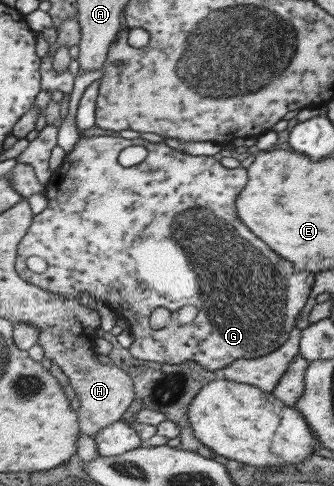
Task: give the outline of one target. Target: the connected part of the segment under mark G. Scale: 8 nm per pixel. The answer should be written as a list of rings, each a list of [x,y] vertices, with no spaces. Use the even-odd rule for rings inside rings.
[[[83,135],[79,138],[78,144],[74,146],[74,150],[70,150],[64,158],[63,164],[60,164],[56,173],[53,174],[51,180],[46,185],[45,195],[48,201],[47,207],[34,216],[34,222],[30,226],[29,233],[22,238],[20,246],[18,246],[17,266],[18,273],[22,277],[28,279],[30,283],[44,290],[56,292],[56,294],[66,295],[71,299],[79,299],[80,292],[86,291],[94,299],[102,300],[115,313],[122,313],[128,321],[130,321],[129,332],[134,337],[134,341],[129,346],[130,356],[138,360],[152,361],[158,363],[166,363],[170,365],[182,364],[188,361],[195,361],[200,364],[206,371],[214,371],[218,373],[220,368],[224,368],[226,364],[238,360],[238,358],[258,358],[265,354],[270,354],[272,350],[276,350],[289,336],[289,332],[293,329],[295,321],[304,315],[307,307],[312,299],[311,290],[314,282],[314,274],[308,270],[297,270],[290,266],[290,262],[286,262],[284,258],[278,258],[264,242],[260,242],[238,218],[236,218],[236,195],[240,192],[240,188],[246,185],[246,172],[244,167],[223,168],[212,156],[192,156],[180,149],[170,148],[170,146],[161,142],[149,142],[140,137],[126,139],[122,136],[92,136]],[[128,146],[144,146],[147,151],[146,157],[142,162],[129,167],[124,167],[118,162],[118,156],[122,154],[124,148]],[[174,230],[178,232],[186,232],[184,236],[174,236]],[[39,256],[47,263],[47,269],[42,273],[32,272],[28,268],[28,258]],[[184,305],[192,305],[196,307],[196,316],[194,320],[186,325],[186,334],[174,336],[174,338],[160,338],[158,340],[148,340],[148,332],[152,332],[149,326],[148,316],[154,308],[162,306],[170,312],[174,312]]]

